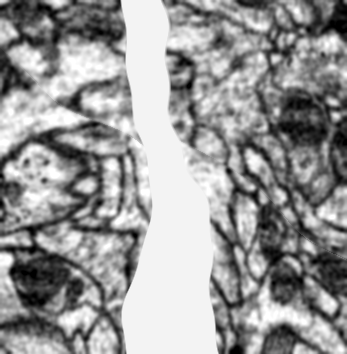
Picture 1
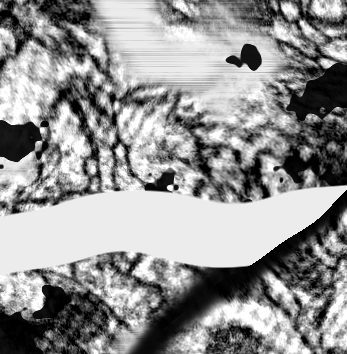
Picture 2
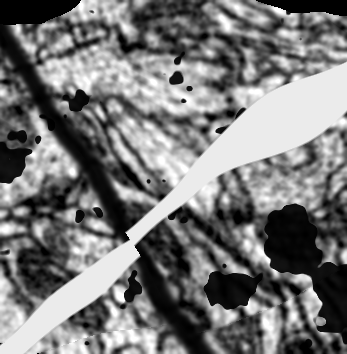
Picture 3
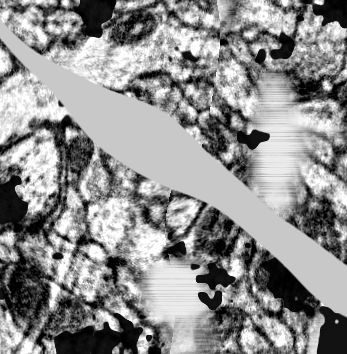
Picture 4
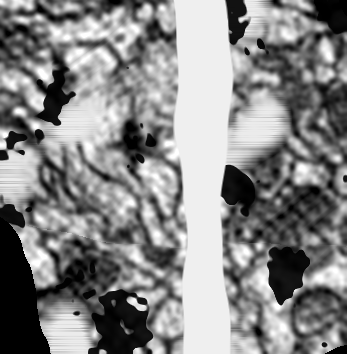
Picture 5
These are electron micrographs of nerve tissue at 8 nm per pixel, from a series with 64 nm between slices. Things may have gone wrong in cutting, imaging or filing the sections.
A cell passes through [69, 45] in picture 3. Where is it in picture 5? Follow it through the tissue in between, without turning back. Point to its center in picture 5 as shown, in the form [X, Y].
[13, 0]

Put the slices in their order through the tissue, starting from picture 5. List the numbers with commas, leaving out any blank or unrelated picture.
5, 2, 1, 4, 3

